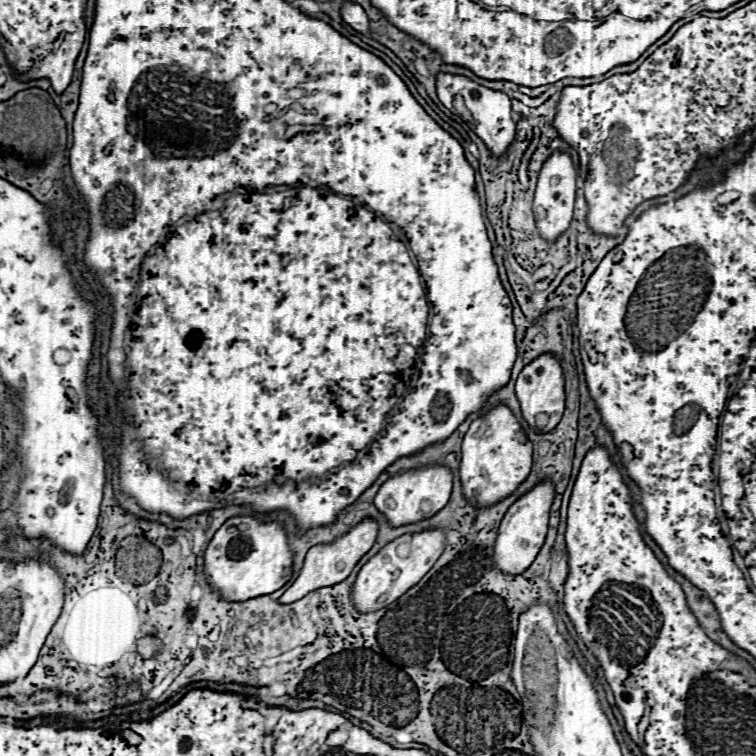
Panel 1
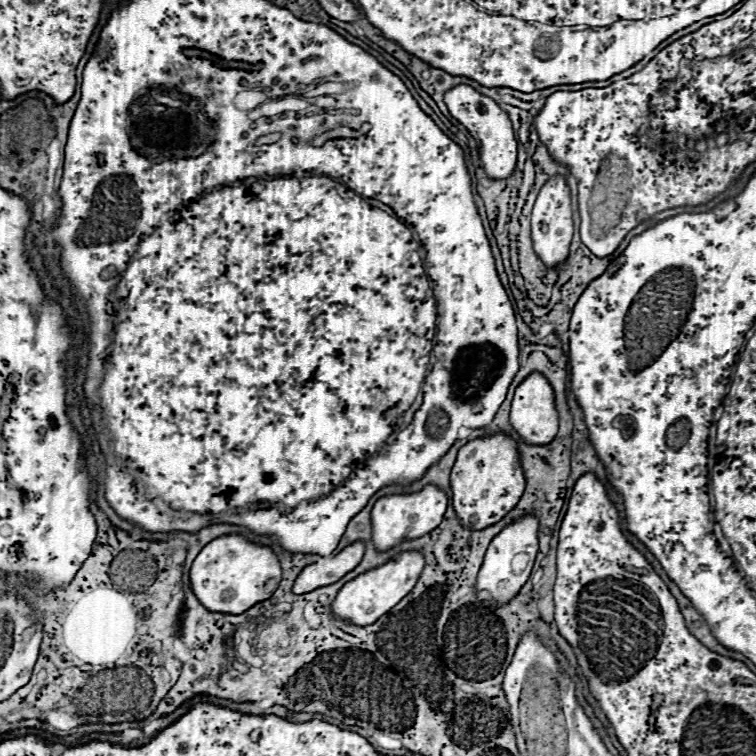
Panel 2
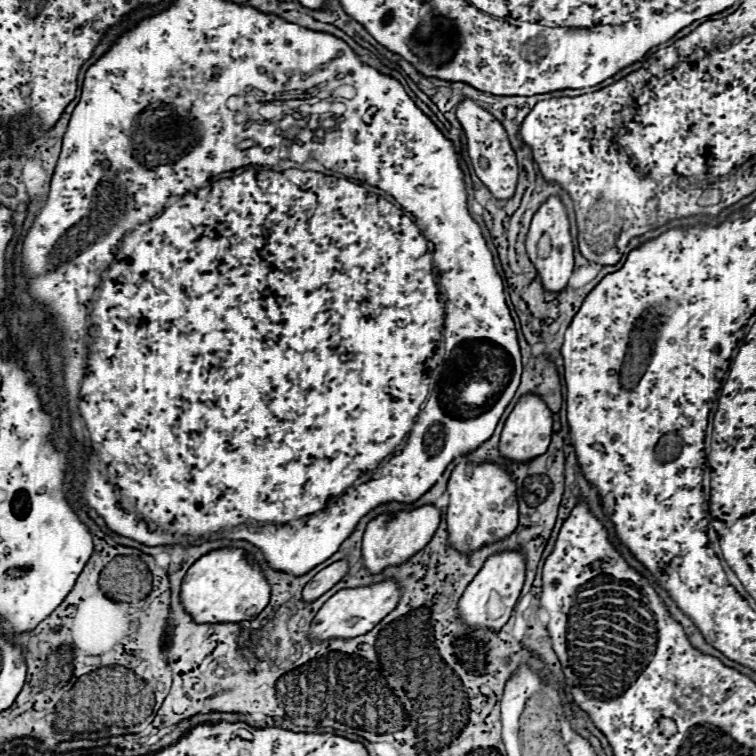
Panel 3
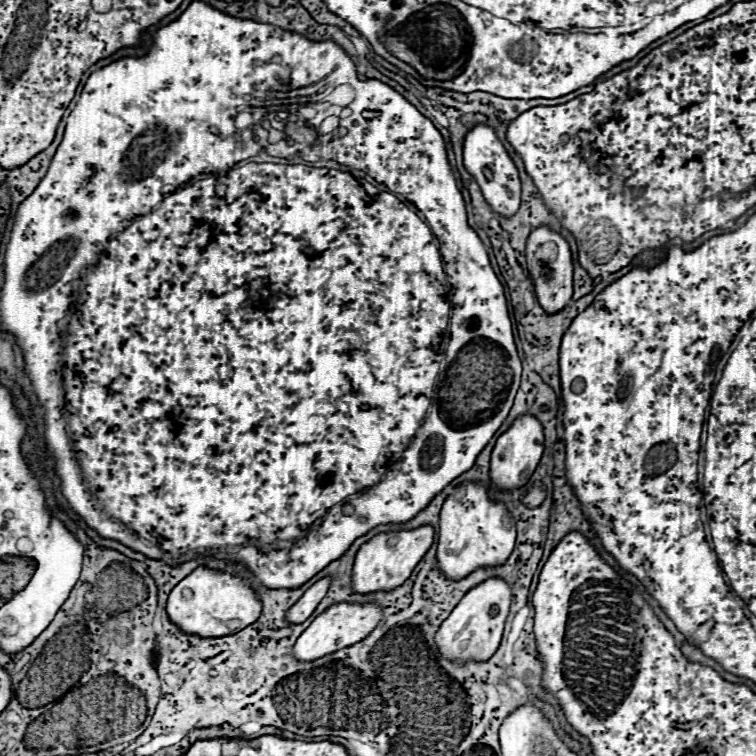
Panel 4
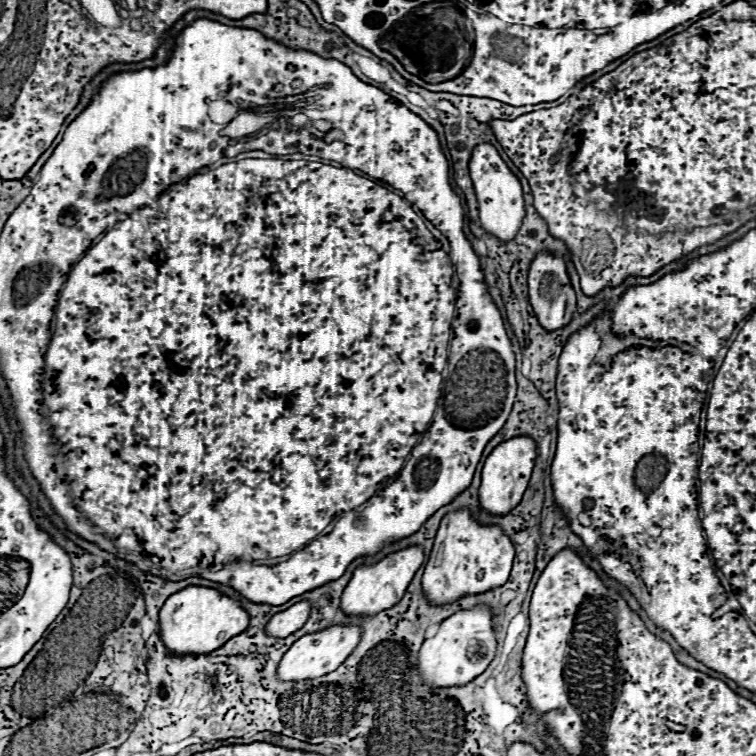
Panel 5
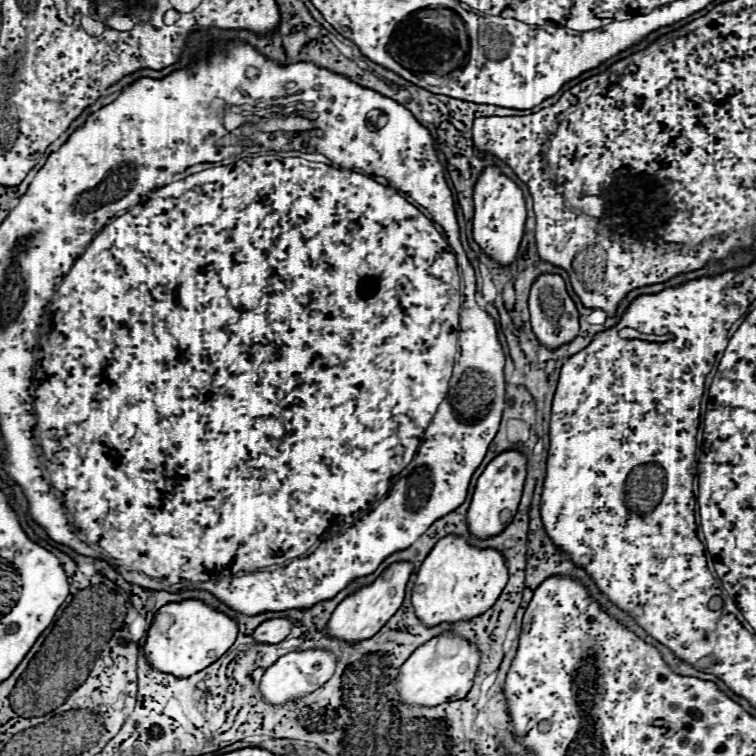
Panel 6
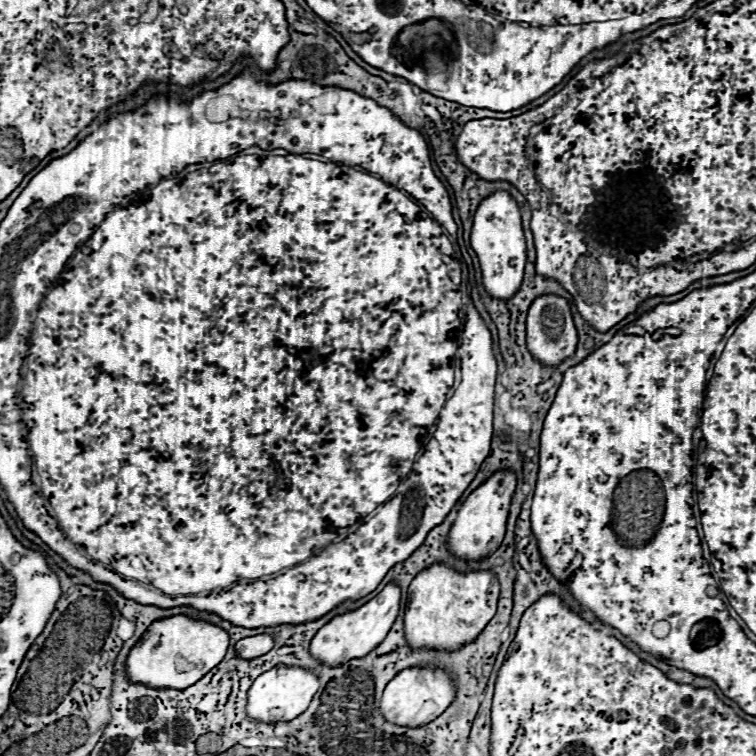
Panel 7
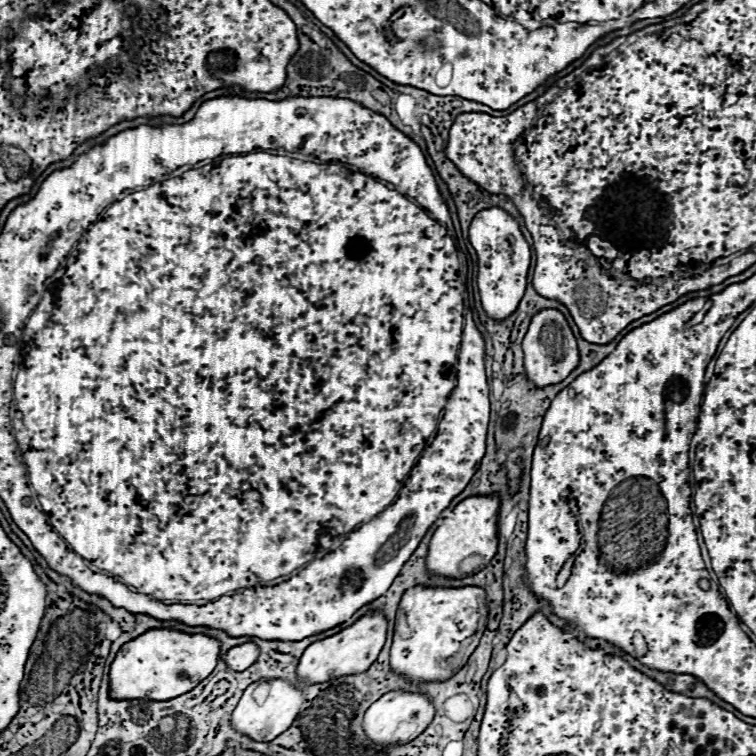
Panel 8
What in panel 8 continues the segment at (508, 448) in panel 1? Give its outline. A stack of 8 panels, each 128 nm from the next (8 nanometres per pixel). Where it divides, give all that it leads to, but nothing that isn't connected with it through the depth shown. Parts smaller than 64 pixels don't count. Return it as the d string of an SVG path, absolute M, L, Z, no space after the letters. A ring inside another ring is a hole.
M414 586L406 590L396 614L394 642L390 648L390 666L410 682L446 680L458 672L476 650L488 622L486 590L480 586L466 588L432 588Z

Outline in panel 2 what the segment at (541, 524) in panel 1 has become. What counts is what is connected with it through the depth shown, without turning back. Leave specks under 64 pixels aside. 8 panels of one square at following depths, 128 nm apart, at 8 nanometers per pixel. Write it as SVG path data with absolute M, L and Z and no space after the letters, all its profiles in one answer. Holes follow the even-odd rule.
M524 514L516 520L512 520L488 546L484 564L478 572L476 590L488 590L492 594L494 602L508 602L512 600L518 590L524 586L524 582L530 576L530 570L534 566L534 558L538 554L538 518L536 514Z

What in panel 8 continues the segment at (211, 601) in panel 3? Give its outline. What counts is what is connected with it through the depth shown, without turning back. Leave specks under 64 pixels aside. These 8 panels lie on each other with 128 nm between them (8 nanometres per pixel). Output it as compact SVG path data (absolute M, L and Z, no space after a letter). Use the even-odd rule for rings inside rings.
M152 628L144 632L142 636L126 642L120 652L116 654L116 660L110 666L110 696L114 700L124 698L148 698L148 700L172 700L180 694L190 692L194 686L198 686L218 664L220 656L220 640L204 634L186 634L172 628Z

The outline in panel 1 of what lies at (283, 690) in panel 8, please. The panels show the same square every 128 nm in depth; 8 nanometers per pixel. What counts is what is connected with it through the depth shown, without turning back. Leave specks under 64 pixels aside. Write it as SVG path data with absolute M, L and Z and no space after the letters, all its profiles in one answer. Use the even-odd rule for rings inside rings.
M442 528L422 530L416 534L404 534L392 542L388 542L358 572L358 578L352 588L352 600L354 600L356 608L362 612L372 612L372 610L378 610L378 608L394 602L396 598L400 598L408 588L412 588L416 582L420 582L420 578L440 558L444 548L446 548L446 532Z

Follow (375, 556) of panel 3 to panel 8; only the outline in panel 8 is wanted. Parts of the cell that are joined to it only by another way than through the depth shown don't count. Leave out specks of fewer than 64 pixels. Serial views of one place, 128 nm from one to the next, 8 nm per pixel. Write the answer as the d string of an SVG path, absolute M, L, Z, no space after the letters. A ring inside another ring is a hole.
M374 610L374 612L366 612L352 626L340 630L338 634L312 642L300 658L300 664L298 664L300 678L304 678L308 684L312 684L312 682L326 682L330 678L350 676L350 674L368 670L370 664L378 658L378 654L386 642L386 630L388 630L386 616L380 610Z

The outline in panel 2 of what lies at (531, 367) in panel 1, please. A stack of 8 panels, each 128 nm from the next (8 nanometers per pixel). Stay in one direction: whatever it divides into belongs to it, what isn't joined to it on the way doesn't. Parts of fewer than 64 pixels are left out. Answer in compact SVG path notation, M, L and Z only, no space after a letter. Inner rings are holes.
M532 372L528 378L522 380L522 384L516 388L514 400L512 400L512 412L510 422L520 434L520 438L528 444L548 444L556 432L558 432L558 410L554 402L554 390L540 372Z

